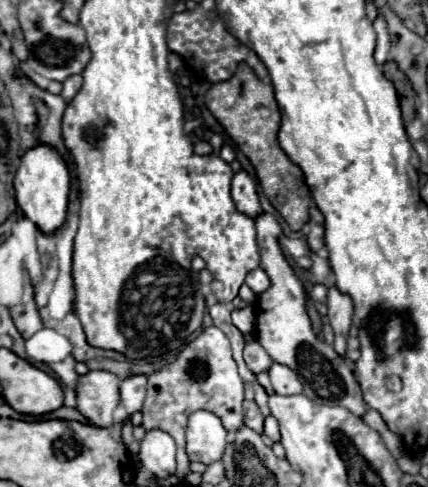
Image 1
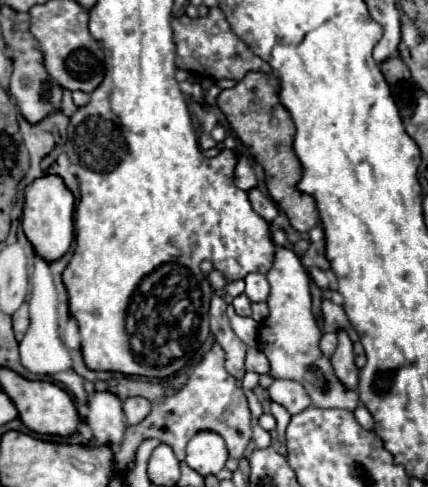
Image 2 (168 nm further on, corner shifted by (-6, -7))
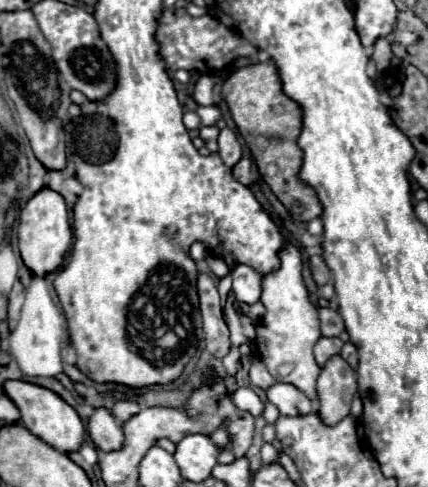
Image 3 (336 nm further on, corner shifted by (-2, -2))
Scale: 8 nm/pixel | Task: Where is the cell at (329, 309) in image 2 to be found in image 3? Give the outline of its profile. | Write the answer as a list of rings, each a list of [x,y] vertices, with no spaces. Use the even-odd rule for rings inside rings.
[[[323,308],[319,310],[319,318],[321,318],[321,336],[339,336],[345,330],[339,312]]]

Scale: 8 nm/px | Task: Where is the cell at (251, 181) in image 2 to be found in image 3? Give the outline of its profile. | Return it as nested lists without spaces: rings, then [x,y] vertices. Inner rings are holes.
[[[221,128],[217,144],[219,144],[219,156],[221,156],[221,160],[229,168],[233,168],[239,162],[239,158],[241,158],[241,144],[237,142],[235,132],[229,130],[229,128]]]

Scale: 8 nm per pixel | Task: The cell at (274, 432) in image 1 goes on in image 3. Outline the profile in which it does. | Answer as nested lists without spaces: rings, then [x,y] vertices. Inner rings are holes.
[[[237,388],[231,394],[231,400],[237,408],[241,408],[245,412],[251,412],[253,416],[259,416],[263,412],[263,402],[259,400],[259,396],[251,388]]]

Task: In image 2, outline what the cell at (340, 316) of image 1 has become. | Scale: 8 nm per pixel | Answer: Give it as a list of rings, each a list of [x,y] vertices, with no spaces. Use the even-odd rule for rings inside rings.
[[[339,329],[337,337],[339,337],[339,345],[337,345],[337,351],[331,357],[331,363],[335,367],[337,377],[343,381],[343,385],[349,387],[349,389],[355,389],[357,383],[359,383],[359,369],[353,361],[355,359],[353,341],[349,339],[345,329]]]

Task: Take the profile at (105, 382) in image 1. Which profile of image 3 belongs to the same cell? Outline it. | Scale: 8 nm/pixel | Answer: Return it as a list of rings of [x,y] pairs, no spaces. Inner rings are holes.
[[[97,408],[93,412],[87,424],[87,432],[91,442],[103,452],[119,450],[119,446],[123,446],[123,430],[121,426],[117,426],[117,420],[105,408]]]

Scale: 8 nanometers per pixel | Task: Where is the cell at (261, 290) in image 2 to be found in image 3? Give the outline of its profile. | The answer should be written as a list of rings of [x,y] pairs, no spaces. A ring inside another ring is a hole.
[[[239,264],[231,270],[231,276],[233,276],[233,292],[235,292],[235,298],[239,302],[245,302],[245,304],[255,304],[259,300],[259,294],[261,294],[261,276],[251,268],[251,266],[245,266],[245,264]]]

